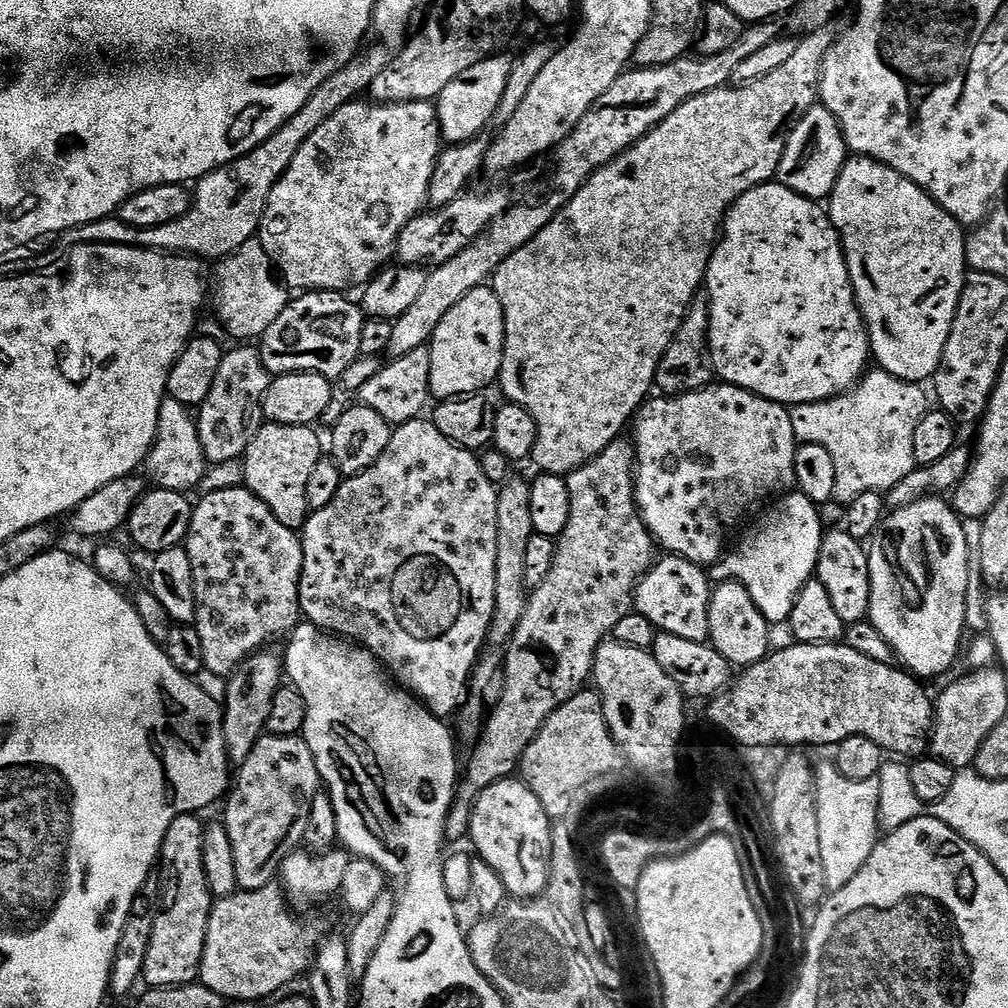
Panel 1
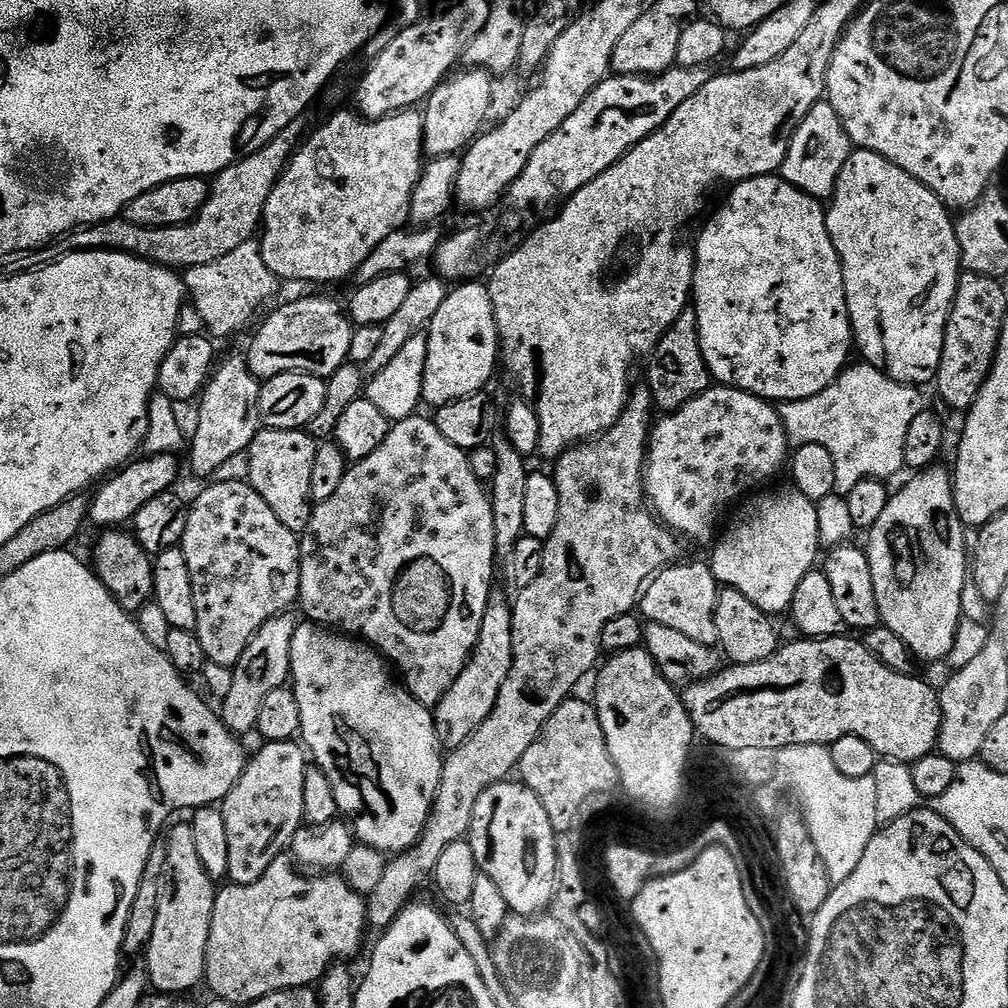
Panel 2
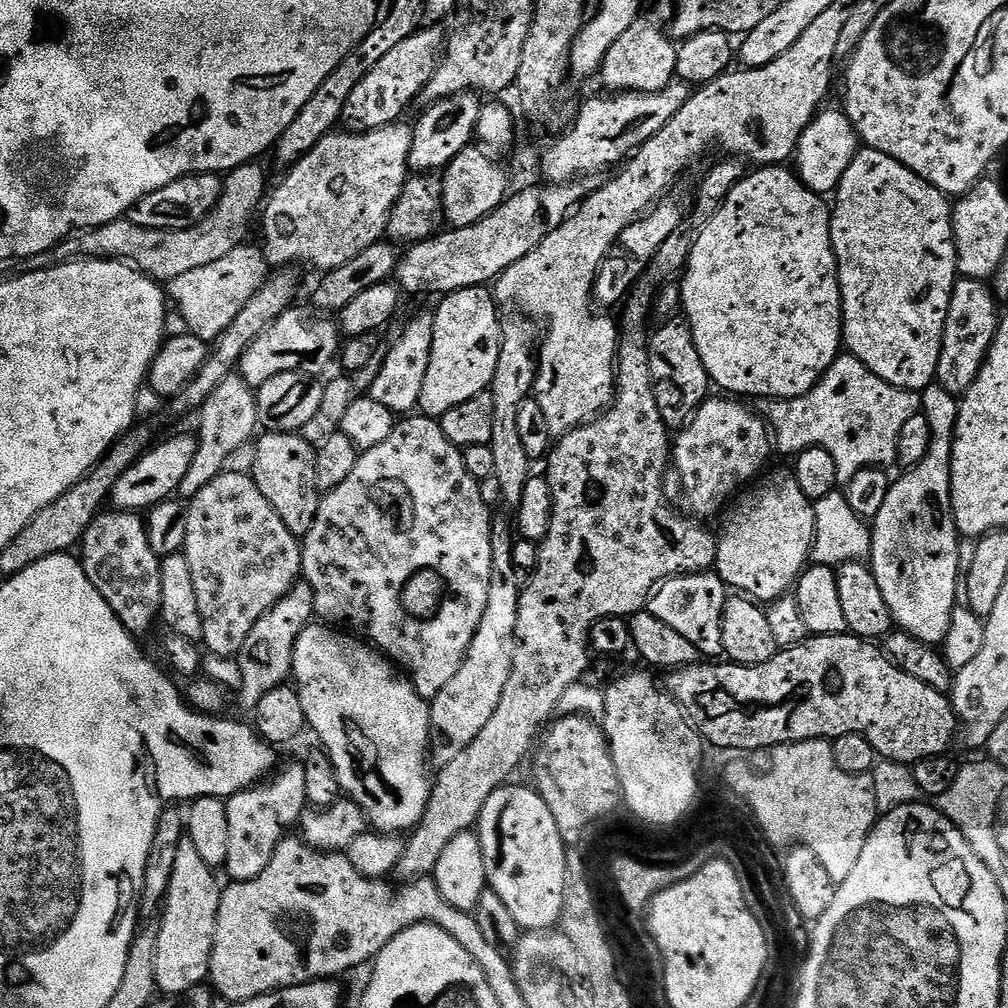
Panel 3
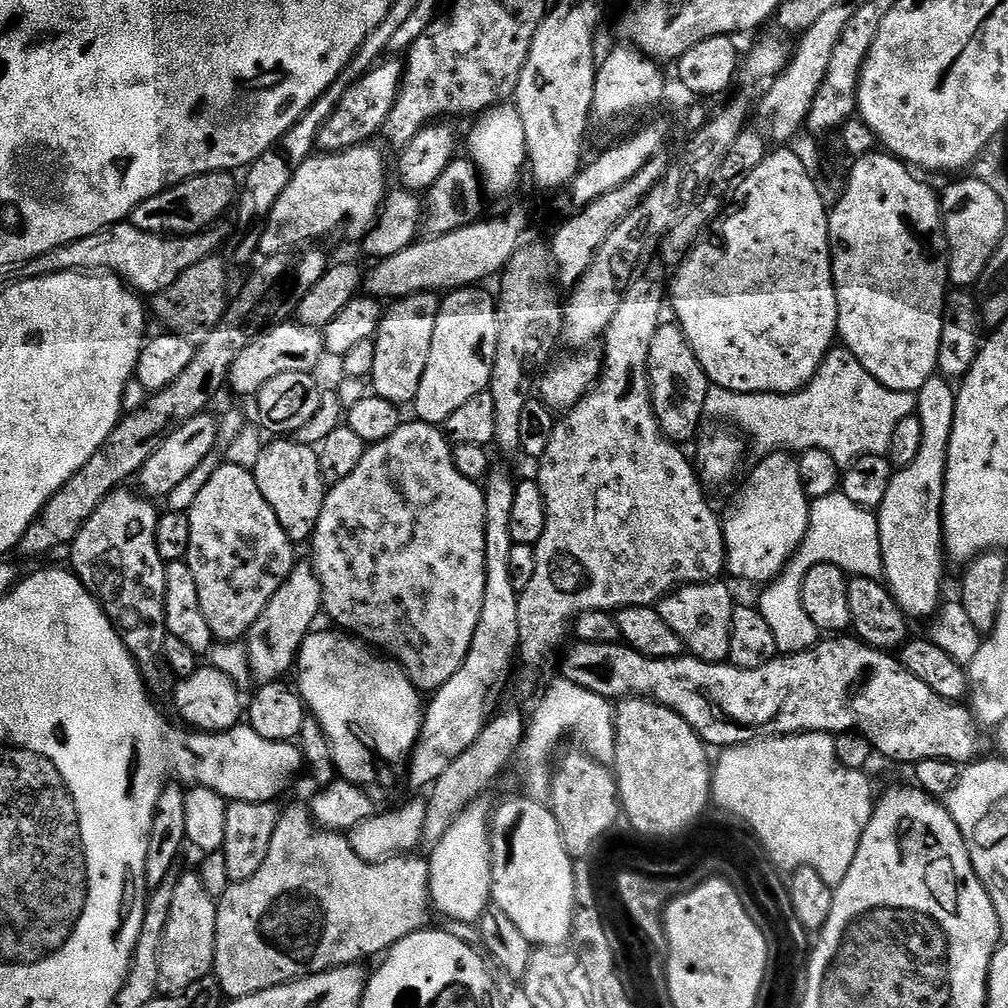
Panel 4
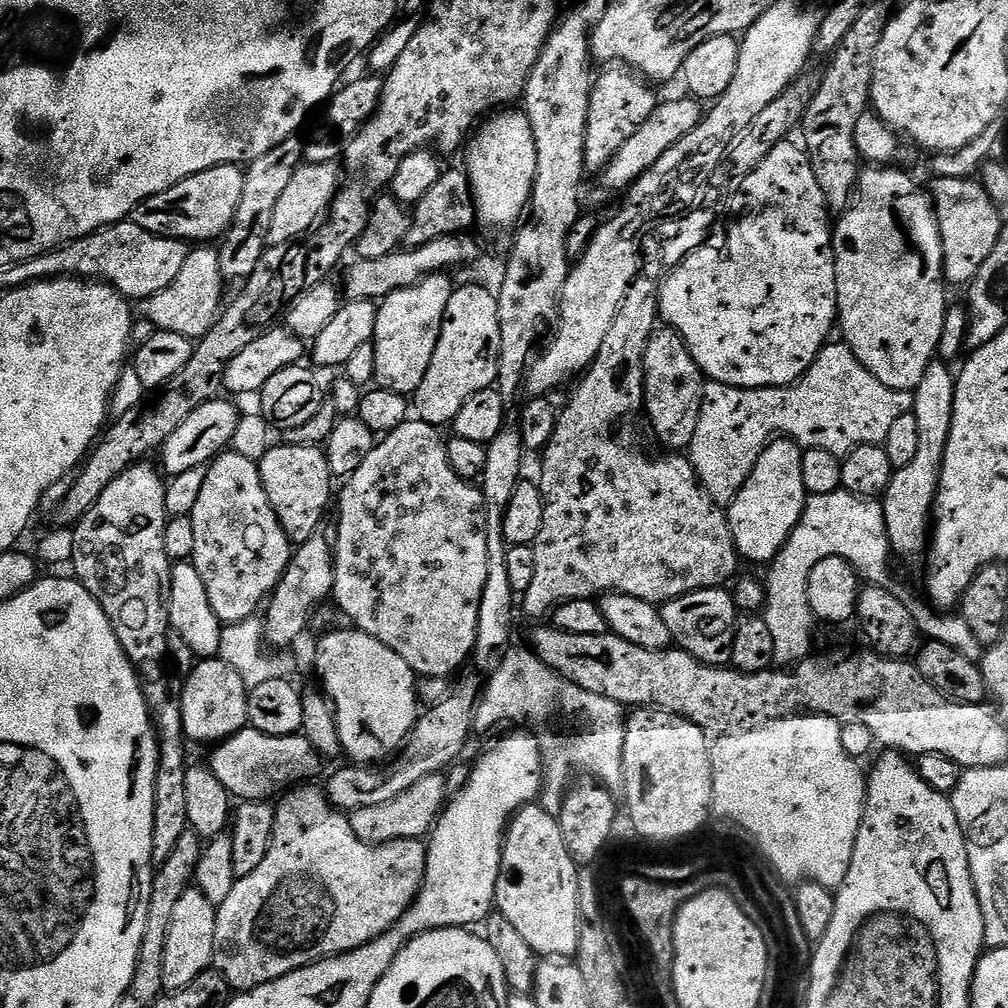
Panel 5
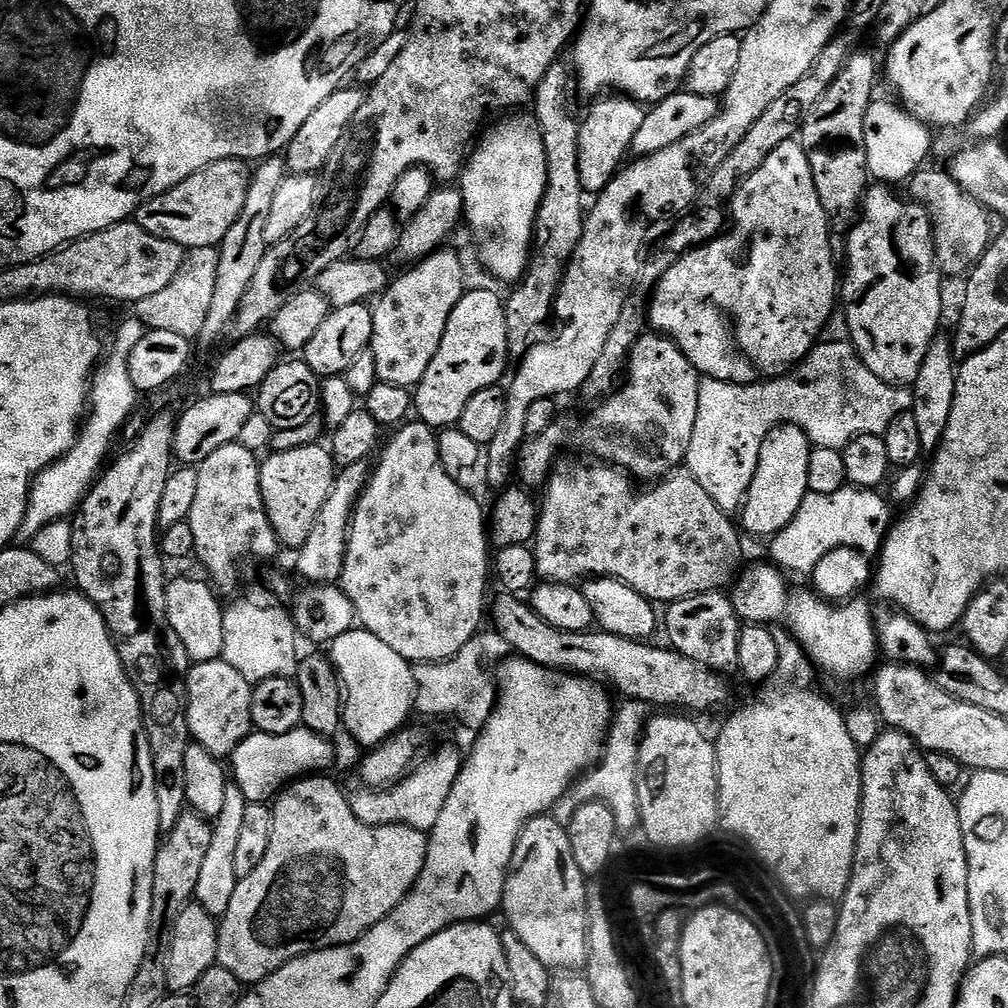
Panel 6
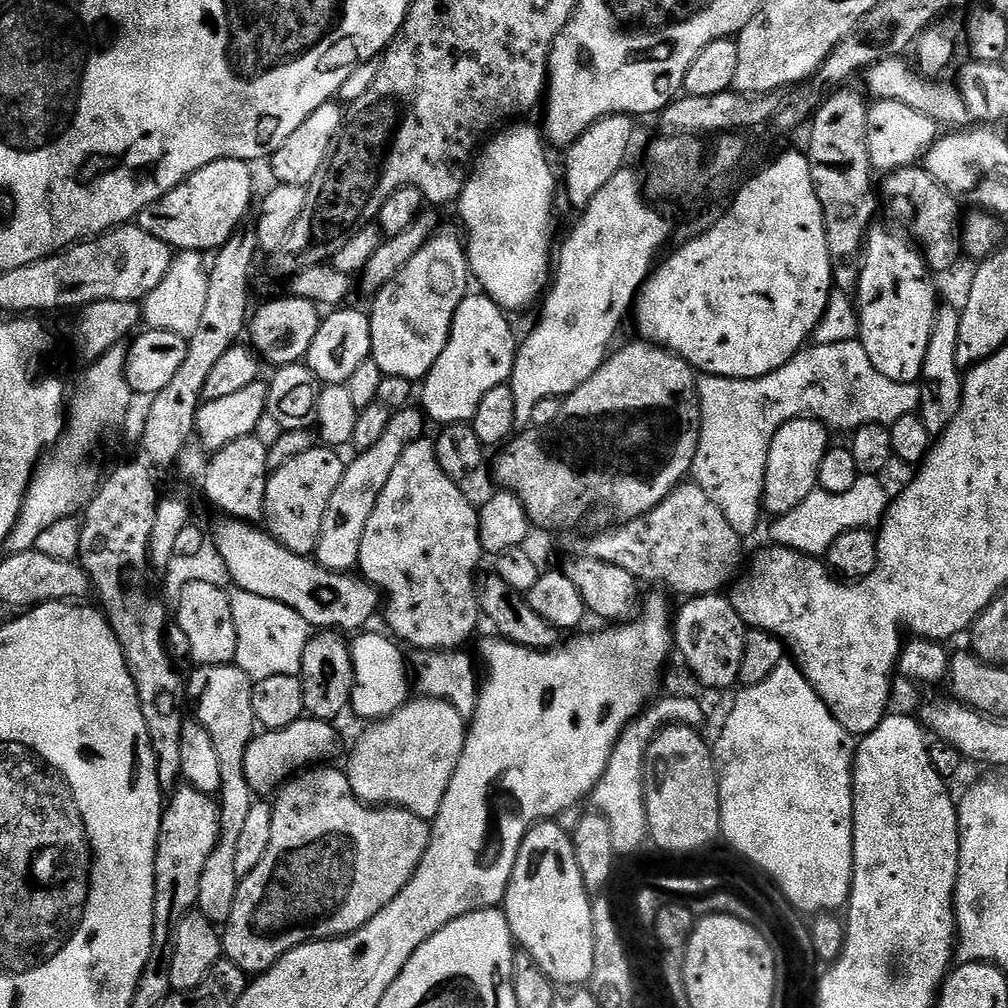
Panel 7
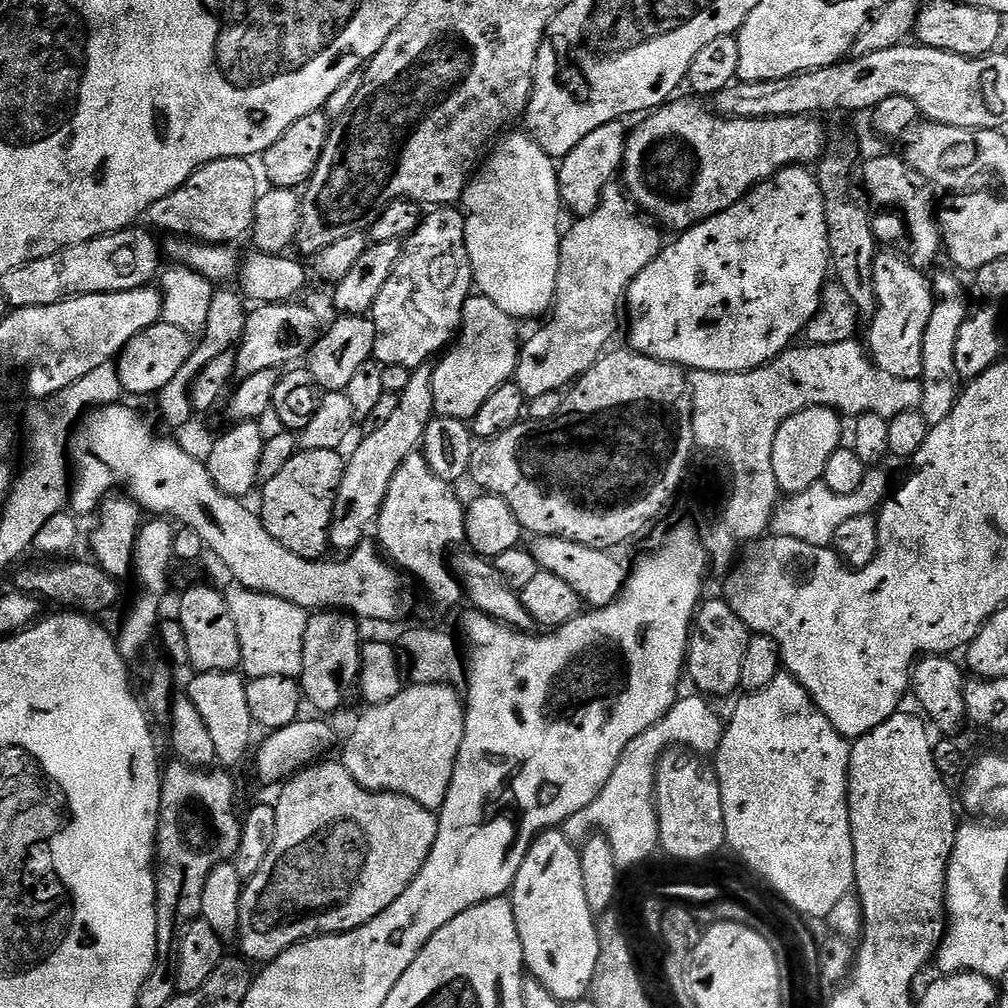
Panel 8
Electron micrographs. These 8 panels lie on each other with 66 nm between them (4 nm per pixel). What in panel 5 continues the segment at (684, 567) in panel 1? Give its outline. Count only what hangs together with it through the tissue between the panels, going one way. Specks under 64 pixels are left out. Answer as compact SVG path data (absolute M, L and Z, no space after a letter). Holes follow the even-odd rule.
M727 587L703 588L679 596L677 600L670 600L660 608L660 617L662 622L666 622L666 630L670 630L672 644L680 651L689 652L694 659L704 664L731 665L738 609L733 593Z

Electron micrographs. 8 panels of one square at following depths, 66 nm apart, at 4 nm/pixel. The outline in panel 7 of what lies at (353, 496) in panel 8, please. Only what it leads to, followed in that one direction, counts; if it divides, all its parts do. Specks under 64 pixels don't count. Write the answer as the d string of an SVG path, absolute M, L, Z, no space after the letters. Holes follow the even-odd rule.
M419 407L395 409L388 417L388 425L382 438L378 438L374 446L356 454L353 460L347 461L342 480L338 482L334 494L330 494L330 502L322 514L322 528L314 553L315 563L321 568L326 568L329 572L347 573L348 567L356 564L362 534L366 522L370 520L374 502L378 500L378 494L382 492L382 486L390 476L390 470L396 465L406 446L425 435L424 424L426 425L426 417Z

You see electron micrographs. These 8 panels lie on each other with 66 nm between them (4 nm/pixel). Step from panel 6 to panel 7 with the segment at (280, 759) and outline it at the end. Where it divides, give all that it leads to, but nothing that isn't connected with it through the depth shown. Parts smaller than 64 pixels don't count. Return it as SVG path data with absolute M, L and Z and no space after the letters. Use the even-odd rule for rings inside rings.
M301 718L282 730L261 731L249 742L245 754L245 776L253 793L275 793L297 774L319 765L321 762L332 762L340 752L340 736L336 733L337 725L326 720Z

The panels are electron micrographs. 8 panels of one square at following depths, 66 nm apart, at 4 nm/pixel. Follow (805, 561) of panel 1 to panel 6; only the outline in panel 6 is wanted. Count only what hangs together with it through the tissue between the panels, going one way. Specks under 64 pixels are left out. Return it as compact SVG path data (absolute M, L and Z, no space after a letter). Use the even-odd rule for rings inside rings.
M780 424L762 444L762 454L758 454L758 470L754 474L754 482L750 482L750 490L744 497L744 503L738 513L739 523L744 523L743 531L752 536L777 536L798 514L798 506L802 506L802 498L806 498L808 475L810 474L810 454L814 445L808 435L793 424Z

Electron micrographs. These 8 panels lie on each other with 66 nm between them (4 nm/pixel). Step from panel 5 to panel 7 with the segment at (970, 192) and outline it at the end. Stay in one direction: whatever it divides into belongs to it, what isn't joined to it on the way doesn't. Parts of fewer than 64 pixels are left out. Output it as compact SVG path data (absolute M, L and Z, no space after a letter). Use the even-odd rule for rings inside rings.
M896 166L884 180L884 192L896 200L905 200L916 215L915 239L922 245L922 255L931 271L951 273L962 256L962 240L958 229L962 215L957 197L946 191L922 166Z

